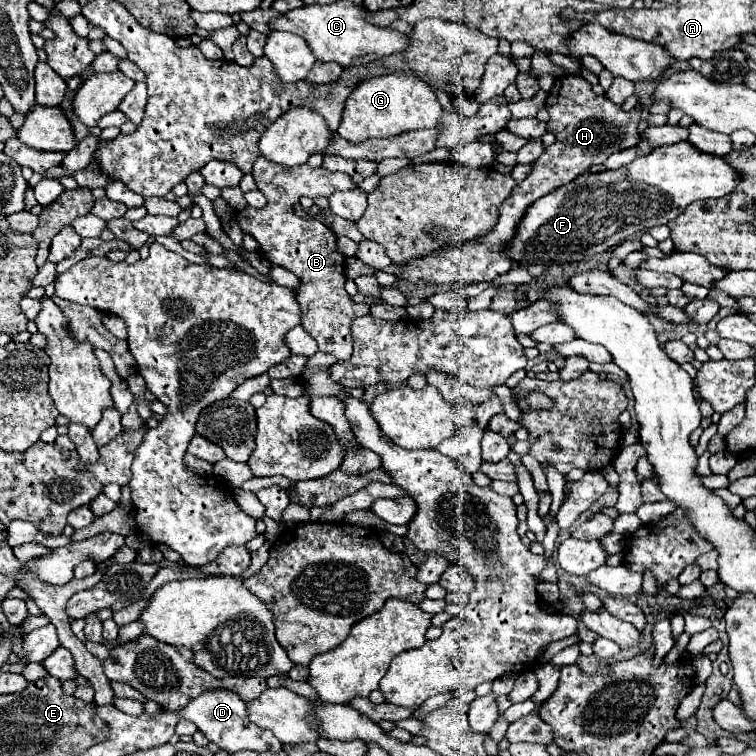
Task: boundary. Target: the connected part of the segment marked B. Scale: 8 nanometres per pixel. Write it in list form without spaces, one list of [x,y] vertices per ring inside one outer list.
[[[263,157],[255,161],[251,175],[257,181],[257,189],[267,197],[267,205],[263,209],[247,207],[237,211],[235,217],[241,229],[257,239],[259,251],[267,261],[281,265],[299,277],[301,285],[297,289],[297,301],[301,303],[303,311],[303,329],[317,341],[319,351],[335,355],[337,361],[351,359],[353,341],[349,327],[355,317],[369,315],[369,305],[355,303],[345,291],[345,257],[337,251],[335,233],[317,219],[297,217],[293,213],[293,205],[299,202],[299,197],[329,198],[333,191],[351,189],[357,185],[345,173],[331,173],[323,167],[311,169],[307,163],[285,169],[275,167],[275,163],[267,163]]]

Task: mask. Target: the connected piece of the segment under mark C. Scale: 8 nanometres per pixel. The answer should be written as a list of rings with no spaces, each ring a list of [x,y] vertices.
[[[335,1],[331,5],[303,5],[289,13],[271,19],[271,31],[287,31],[303,37],[311,47],[317,61],[333,61],[341,67],[363,65],[375,59],[381,59],[391,53],[403,51],[407,47],[407,37],[387,29],[375,27],[363,19],[363,9],[353,5],[351,1]]]

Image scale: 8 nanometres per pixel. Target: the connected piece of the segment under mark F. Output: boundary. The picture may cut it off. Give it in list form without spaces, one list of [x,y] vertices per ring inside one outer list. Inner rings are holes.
[[[687,141],[657,147],[649,155],[631,161],[619,173],[625,179],[623,183],[629,183],[619,185],[619,193],[615,189],[615,175],[611,171],[601,171],[593,175],[583,173],[575,181],[535,201],[523,217],[517,237],[513,239],[513,247],[509,251],[511,259],[523,263],[523,267],[531,263],[551,265],[583,261],[585,257],[607,251],[629,237],[645,233],[645,229],[653,225],[667,225],[671,219],[681,215],[689,203],[723,197],[739,183],[737,171],[721,157],[707,155],[697,147],[691,147]]]

